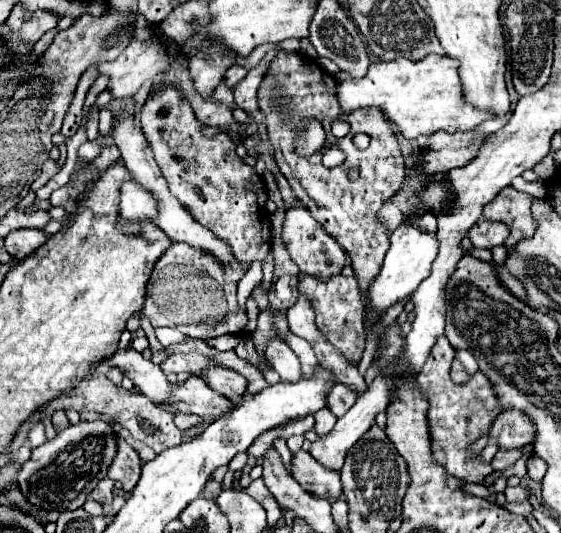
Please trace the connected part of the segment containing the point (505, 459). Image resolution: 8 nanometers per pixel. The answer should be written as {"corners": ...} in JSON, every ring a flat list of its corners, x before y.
{"corners":[[523,447,521,449,509,449,509,451,497,451,497,455,493,457,493,467,495,471,503,473,507,467,511,467,519,457,523,455]]}

